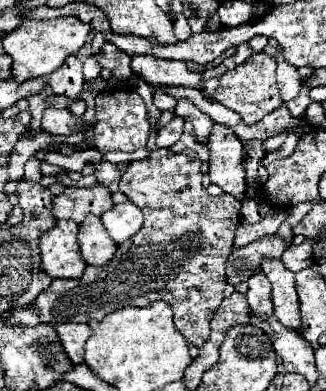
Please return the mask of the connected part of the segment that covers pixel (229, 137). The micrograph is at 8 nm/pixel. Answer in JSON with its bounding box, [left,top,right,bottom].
[206,123,246,199]

